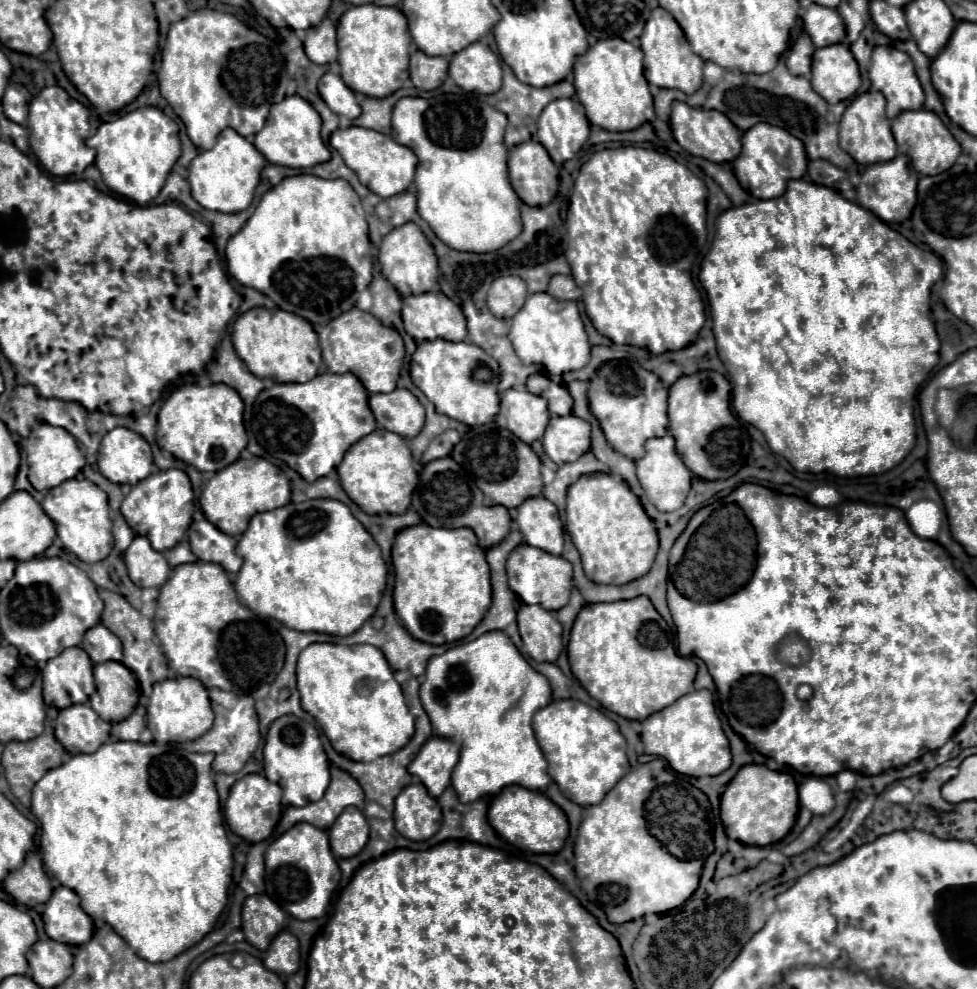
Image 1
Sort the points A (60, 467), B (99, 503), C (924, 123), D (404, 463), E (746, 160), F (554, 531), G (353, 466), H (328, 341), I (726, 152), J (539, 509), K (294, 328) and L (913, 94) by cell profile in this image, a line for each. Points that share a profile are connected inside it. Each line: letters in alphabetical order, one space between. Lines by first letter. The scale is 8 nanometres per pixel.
A
B
C
D G
E
F J
H
I
K
L

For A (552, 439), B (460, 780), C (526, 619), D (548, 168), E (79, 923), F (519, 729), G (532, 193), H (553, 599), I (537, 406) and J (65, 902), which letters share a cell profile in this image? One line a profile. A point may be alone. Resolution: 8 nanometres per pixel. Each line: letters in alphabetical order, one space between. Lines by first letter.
A
B F
C
D G
E J
H
I

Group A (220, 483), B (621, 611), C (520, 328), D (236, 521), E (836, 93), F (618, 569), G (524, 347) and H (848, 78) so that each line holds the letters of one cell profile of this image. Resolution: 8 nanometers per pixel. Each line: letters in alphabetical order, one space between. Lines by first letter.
A D
B
C G
E H
F

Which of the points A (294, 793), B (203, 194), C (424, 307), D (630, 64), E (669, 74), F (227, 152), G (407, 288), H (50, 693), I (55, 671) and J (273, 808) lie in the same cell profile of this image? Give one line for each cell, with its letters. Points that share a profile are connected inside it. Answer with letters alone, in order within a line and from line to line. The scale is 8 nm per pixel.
A
B F
C
D
E
G
H I
J

